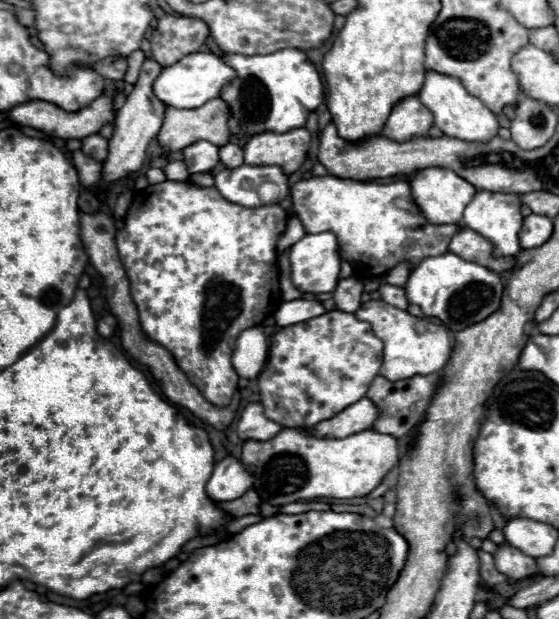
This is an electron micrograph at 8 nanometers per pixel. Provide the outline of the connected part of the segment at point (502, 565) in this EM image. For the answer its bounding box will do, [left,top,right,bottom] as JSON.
[494,544,538,582]

